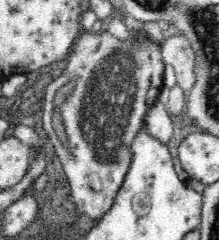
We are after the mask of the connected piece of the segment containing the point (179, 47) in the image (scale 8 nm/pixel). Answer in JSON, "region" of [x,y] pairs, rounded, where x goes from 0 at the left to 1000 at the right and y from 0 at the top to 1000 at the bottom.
{"region":[[[776,150],[731,188],[749,267],[795,279],[808,354],[840,379],[886,350],[890,221],[840,150]]]}

